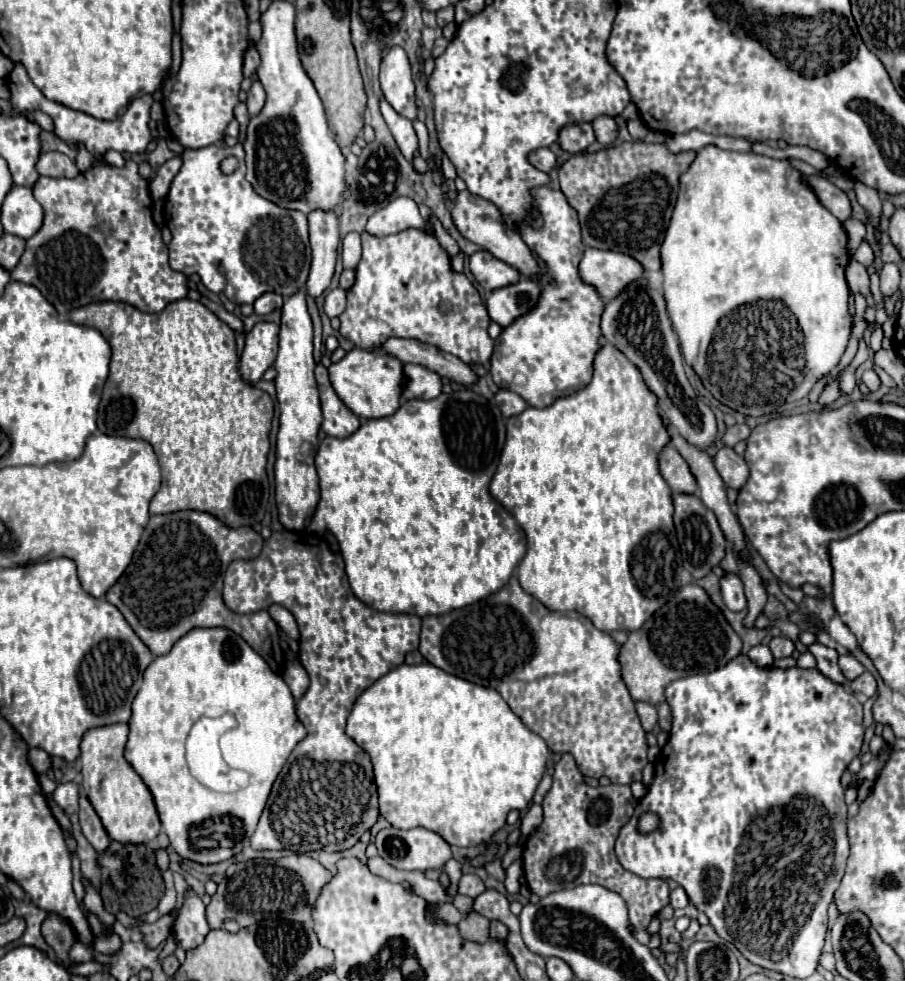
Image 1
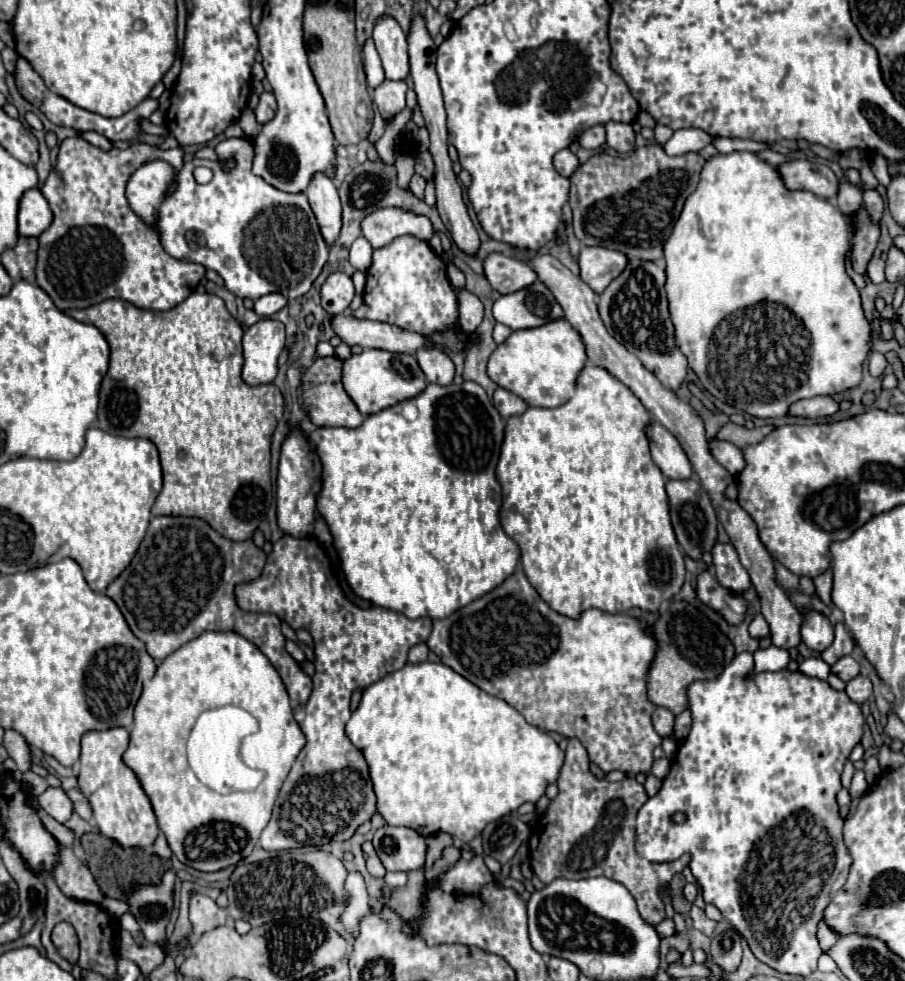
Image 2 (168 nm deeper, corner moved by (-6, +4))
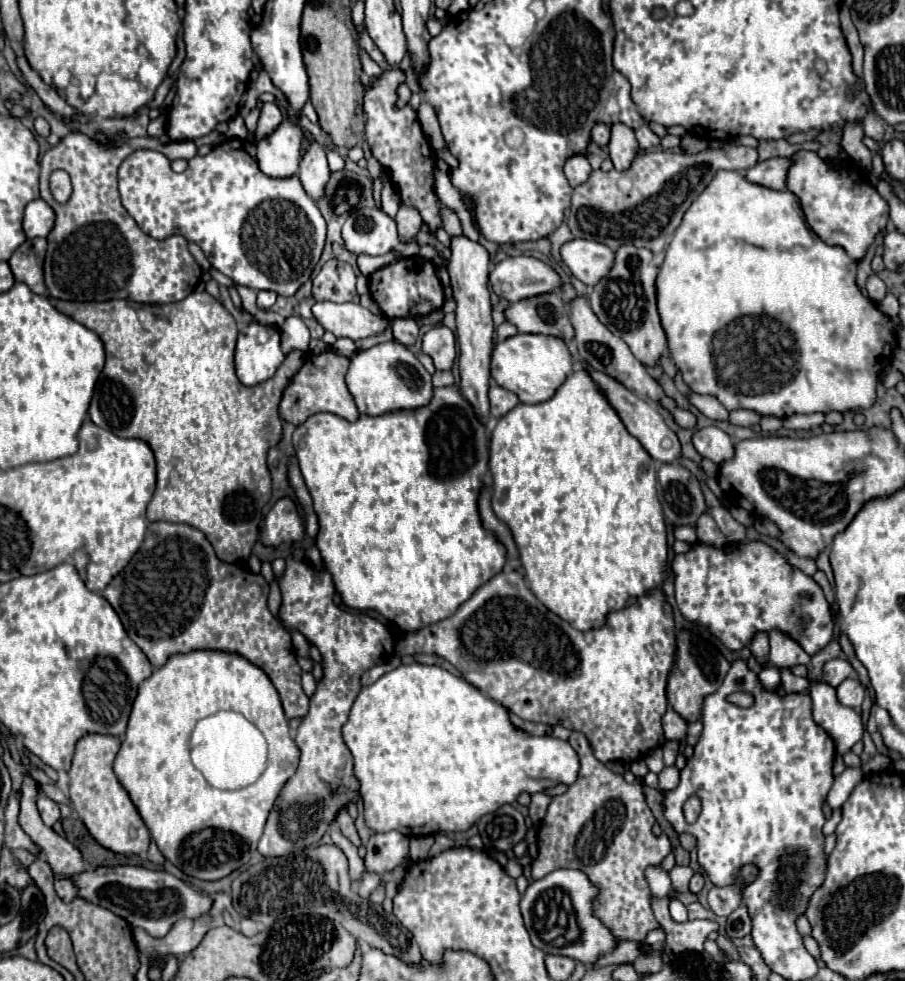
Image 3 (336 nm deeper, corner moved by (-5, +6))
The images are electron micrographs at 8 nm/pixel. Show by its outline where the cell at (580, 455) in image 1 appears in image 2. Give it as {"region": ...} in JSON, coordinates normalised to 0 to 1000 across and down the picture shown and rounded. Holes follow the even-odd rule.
{"region":[[[648,371],[636,387],[636,402],[617,416],[583,416],[575,424],[566,424],[559,428],[557,438],[557,451],[552,459],[552,469],[548,475],[548,485],[555,495],[555,516],[552,516],[552,534],[557,542],[575,557],[575,573],[579,577],[581,589],[592,599],[597,610],[617,626],[628,630],[641,630],[641,626],[650,620],[663,620],[667,624],[692,624],[698,618],[705,618],[709,622],[725,622],[729,618],[729,612],[740,612],[745,606],[751,603],[756,595],[756,567],[749,561],[749,552],[740,534],[738,524],[738,506],[734,499],[734,485],[727,479],[727,475],[718,467],[716,446],[714,446],[714,432],[718,430],[718,422],[714,416],[683,389],[681,385],[674,385],[670,377],[661,373]]]}

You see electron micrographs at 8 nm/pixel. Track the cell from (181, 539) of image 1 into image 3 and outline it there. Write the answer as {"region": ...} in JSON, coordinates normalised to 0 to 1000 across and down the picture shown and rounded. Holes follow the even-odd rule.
{"region":[[[165,532],[162,546],[151,565],[114,601],[114,608],[131,626],[143,650],[162,667],[169,679],[180,679],[189,667],[218,661],[262,665],[295,685],[310,709],[315,730],[335,732],[341,724],[341,712],[333,701],[333,681],[326,673],[319,644],[315,644],[295,620],[295,606],[297,595],[288,585],[280,585],[277,581],[266,581],[262,575],[242,571],[222,540],[191,532]]]}

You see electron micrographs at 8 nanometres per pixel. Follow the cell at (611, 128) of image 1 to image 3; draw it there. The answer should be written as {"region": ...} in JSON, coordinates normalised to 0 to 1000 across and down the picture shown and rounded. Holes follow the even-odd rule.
{"region":[[[691,126],[675,128],[675,143],[673,143],[673,157],[677,163],[680,173],[691,173],[704,159],[704,141],[702,135]]]}

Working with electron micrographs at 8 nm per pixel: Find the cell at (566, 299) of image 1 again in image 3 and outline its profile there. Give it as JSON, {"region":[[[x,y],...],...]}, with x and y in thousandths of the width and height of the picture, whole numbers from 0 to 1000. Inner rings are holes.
{"region":[[[569,340],[545,355],[543,383],[551,393],[571,402],[578,412],[596,412],[611,406],[633,377],[633,361],[622,345],[600,340]]]}

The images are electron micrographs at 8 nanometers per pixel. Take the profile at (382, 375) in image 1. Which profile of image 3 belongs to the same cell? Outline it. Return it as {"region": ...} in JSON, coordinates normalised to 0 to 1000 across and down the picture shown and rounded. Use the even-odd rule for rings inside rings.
{"region":[[[436,347],[394,359],[388,365],[381,389],[397,416],[397,422],[406,424],[419,424],[443,416],[463,416],[474,412],[478,404],[476,381],[465,373],[461,363],[450,353]]]}

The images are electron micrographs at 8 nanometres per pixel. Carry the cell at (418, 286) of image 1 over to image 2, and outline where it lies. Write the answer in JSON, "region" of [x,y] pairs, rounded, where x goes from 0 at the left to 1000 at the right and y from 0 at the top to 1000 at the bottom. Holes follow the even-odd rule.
{"region":[[[442,241],[433,249],[413,255],[404,283],[402,308],[391,318],[393,324],[435,330],[462,340],[504,334],[506,314],[502,296],[493,283],[488,263],[482,261],[471,247],[457,241]]]}

